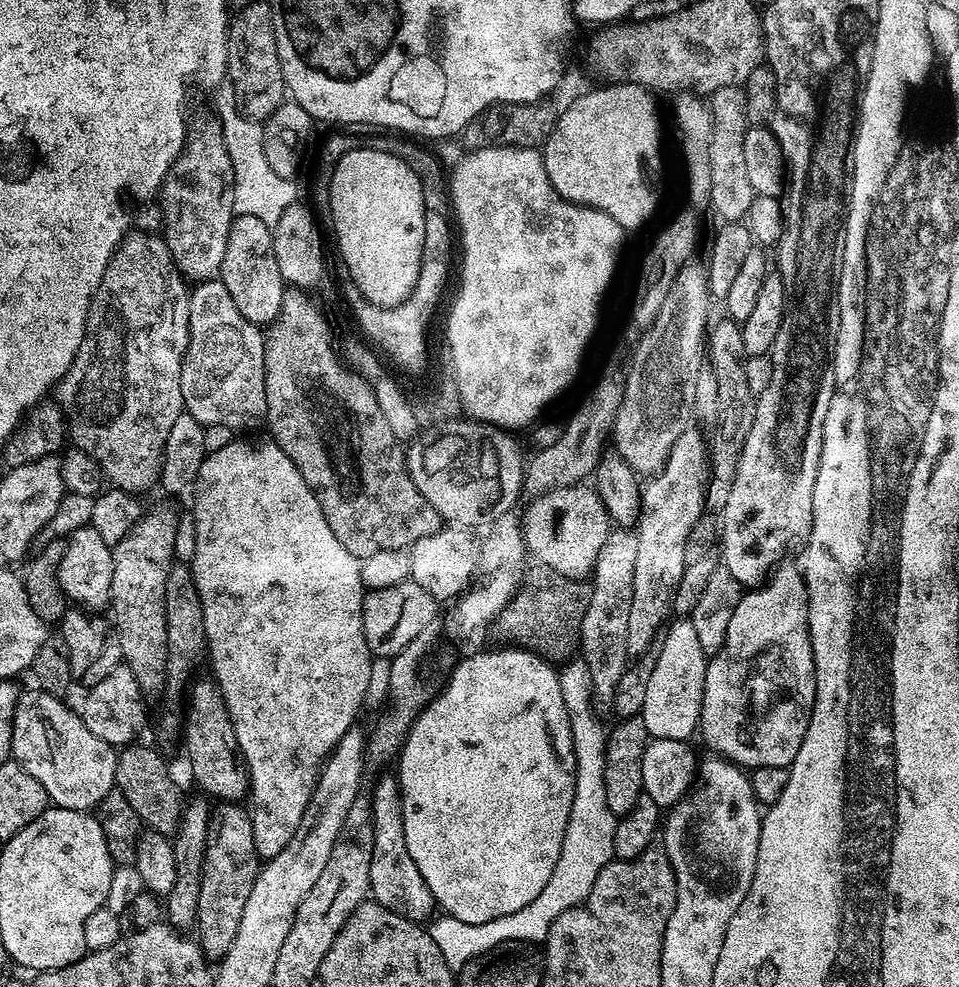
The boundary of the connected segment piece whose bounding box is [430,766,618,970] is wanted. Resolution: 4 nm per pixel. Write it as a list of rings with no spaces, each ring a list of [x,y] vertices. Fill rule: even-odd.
[[[576,766],[574,806],[570,806],[570,818],[566,822],[562,850],[558,854],[554,874],[550,874],[550,882],[542,886],[542,894],[538,894],[534,902],[522,906],[522,910],[514,910],[514,914],[490,918],[490,922],[467,924],[447,914],[440,914],[438,918],[436,916],[431,921],[430,931],[434,946],[442,950],[442,958],[446,958],[449,967],[459,970],[467,960],[495,953],[499,944],[539,945],[547,940],[554,918],[574,906],[583,904],[594,886],[594,878],[598,878],[598,874],[602,874],[602,870],[614,859],[612,847],[617,819],[610,806],[606,806],[604,772],[596,772],[596,768],[590,766]]]

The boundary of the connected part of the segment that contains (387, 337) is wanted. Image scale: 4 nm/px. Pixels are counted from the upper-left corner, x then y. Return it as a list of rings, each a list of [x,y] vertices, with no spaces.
[[[429,212],[426,222],[426,238],[422,246],[422,262],[420,263],[420,277],[414,290],[398,306],[393,308],[380,308],[370,298],[358,290],[354,283],[347,285],[344,296],[356,315],[356,324],[365,332],[373,345],[377,344],[398,367],[404,372],[420,372],[428,364],[428,323],[444,296],[444,287],[448,284],[448,271],[453,271],[452,240],[454,244],[454,228],[449,217],[442,212]]]

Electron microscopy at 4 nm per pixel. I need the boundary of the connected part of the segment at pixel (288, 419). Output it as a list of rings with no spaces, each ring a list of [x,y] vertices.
[[[289,287],[284,296],[280,318],[273,320],[264,341],[264,381],[266,382],[266,424],[272,427],[271,439],[298,466],[306,486],[318,498],[322,514],[334,530],[334,538],[346,546],[350,555],[362,561],[370,554],[390,550],[411,549],[418,538],[430,538],[442,527],[438,510],[422,498],[422,490],[414,486],[408,473],[405,445],[390,430],[372,384],[359,376],[338,351],[338,340],[332,333],[332,324],[320,309],[311,291]]]

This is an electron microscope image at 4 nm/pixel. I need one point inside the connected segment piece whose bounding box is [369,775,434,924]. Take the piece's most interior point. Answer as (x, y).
(396, 883)

